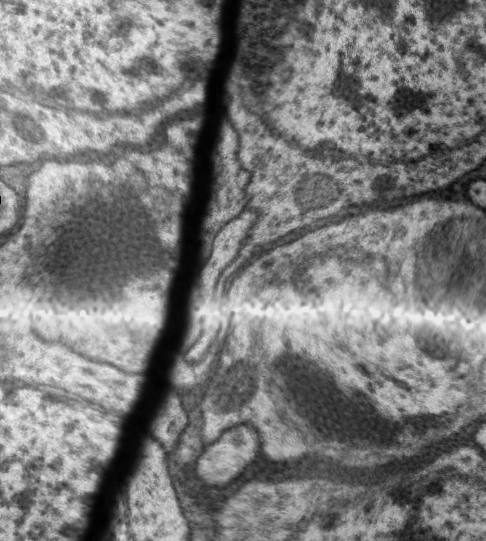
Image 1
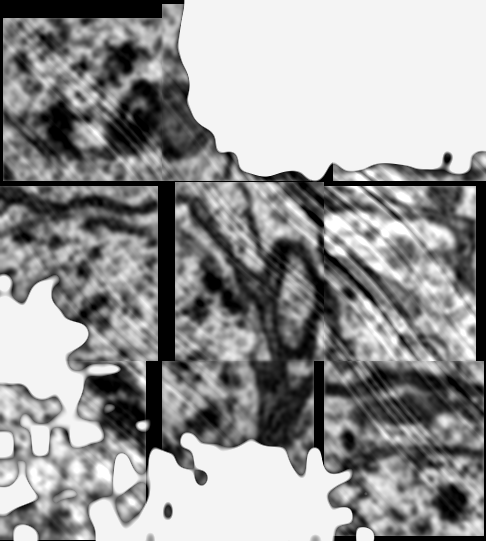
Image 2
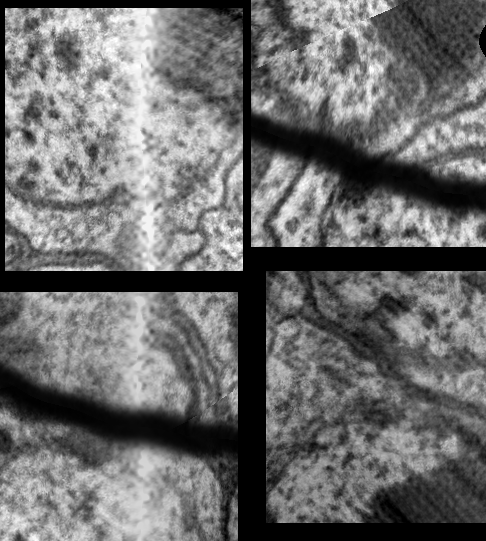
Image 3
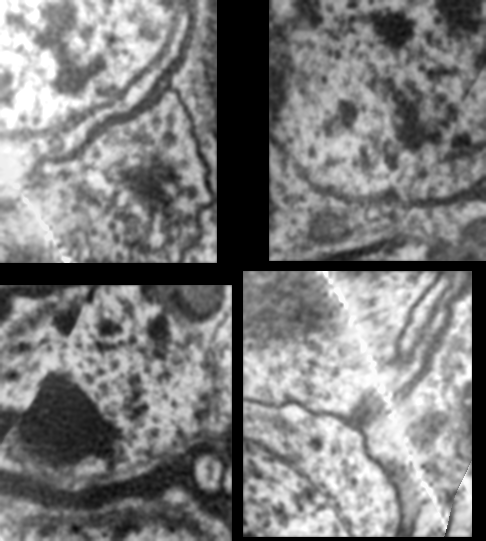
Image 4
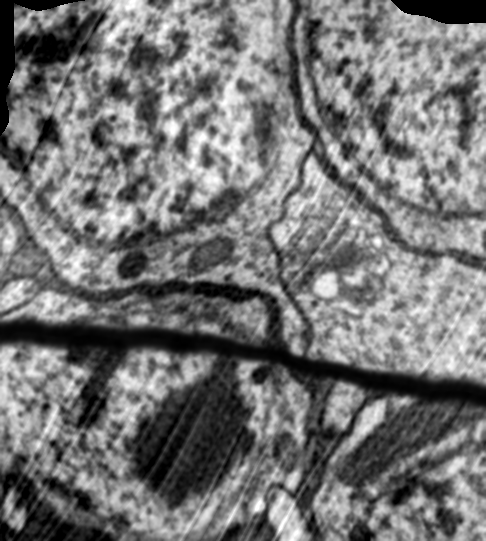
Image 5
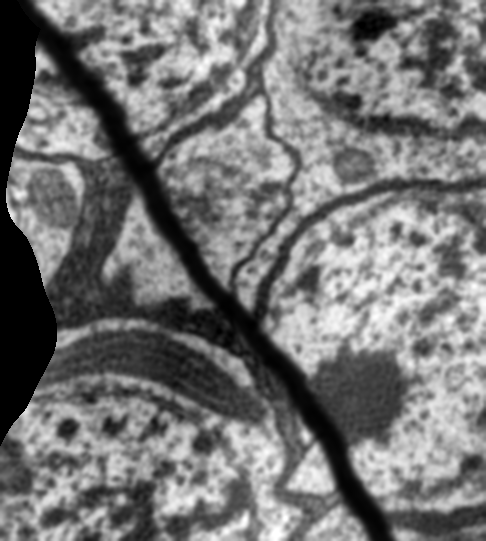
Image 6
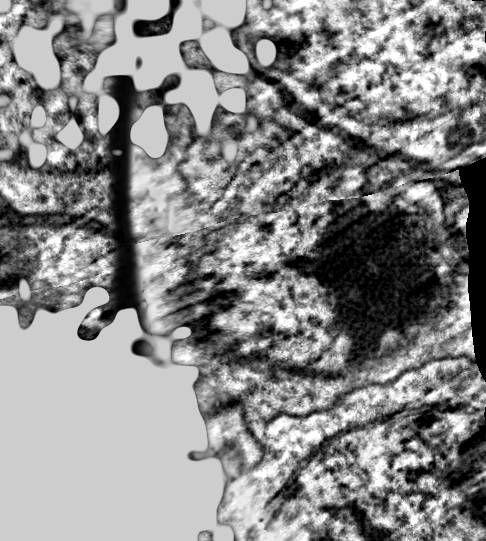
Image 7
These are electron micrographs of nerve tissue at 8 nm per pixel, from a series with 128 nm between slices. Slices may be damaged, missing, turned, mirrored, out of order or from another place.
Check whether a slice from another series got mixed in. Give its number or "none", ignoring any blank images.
none

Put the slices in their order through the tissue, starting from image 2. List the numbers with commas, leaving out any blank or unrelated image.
2, 6, 5, 4, 1, 7, 3

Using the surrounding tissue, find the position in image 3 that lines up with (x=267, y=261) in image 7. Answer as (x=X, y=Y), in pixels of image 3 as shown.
(x=336, y=507)

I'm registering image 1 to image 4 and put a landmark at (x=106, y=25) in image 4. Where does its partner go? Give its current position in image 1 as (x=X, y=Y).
(x=173, y=13)

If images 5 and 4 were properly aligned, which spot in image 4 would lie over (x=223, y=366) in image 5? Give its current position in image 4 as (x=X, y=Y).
(x=19, y=388)

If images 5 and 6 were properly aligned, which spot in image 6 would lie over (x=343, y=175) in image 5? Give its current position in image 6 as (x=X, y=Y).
(x=221, y=98)

